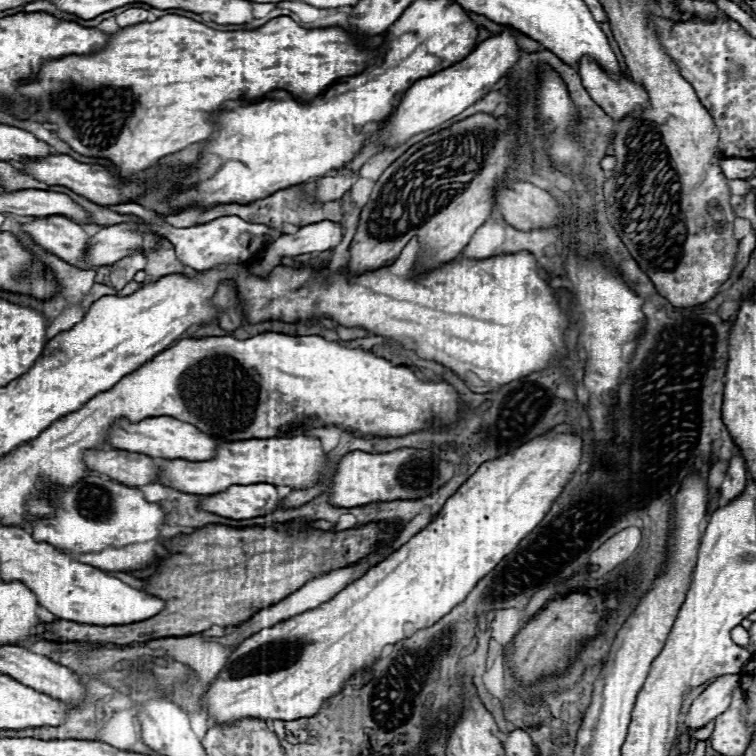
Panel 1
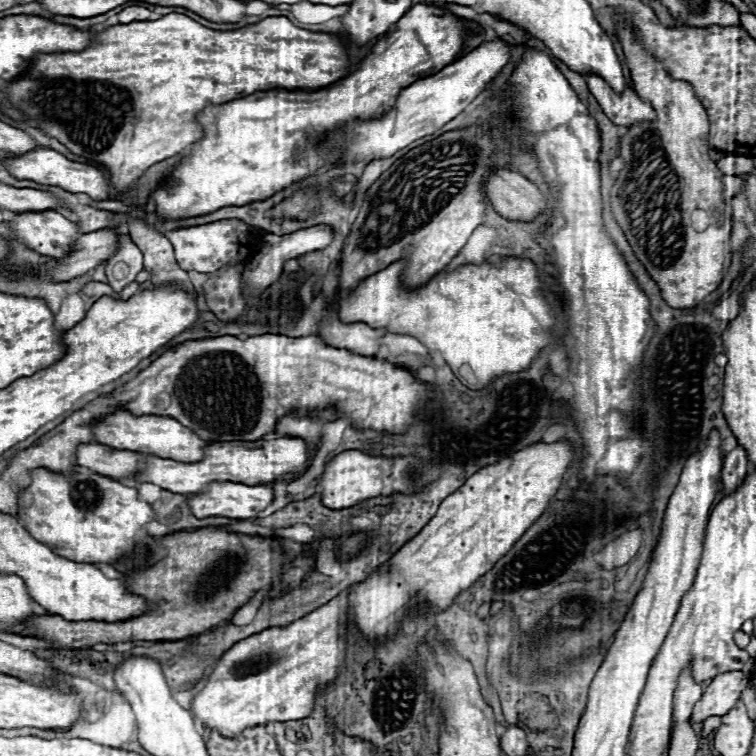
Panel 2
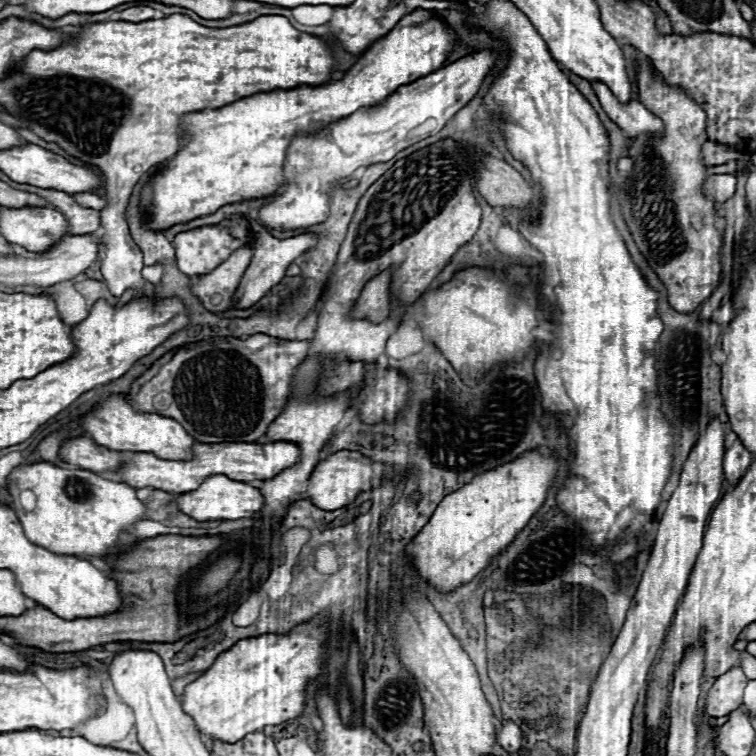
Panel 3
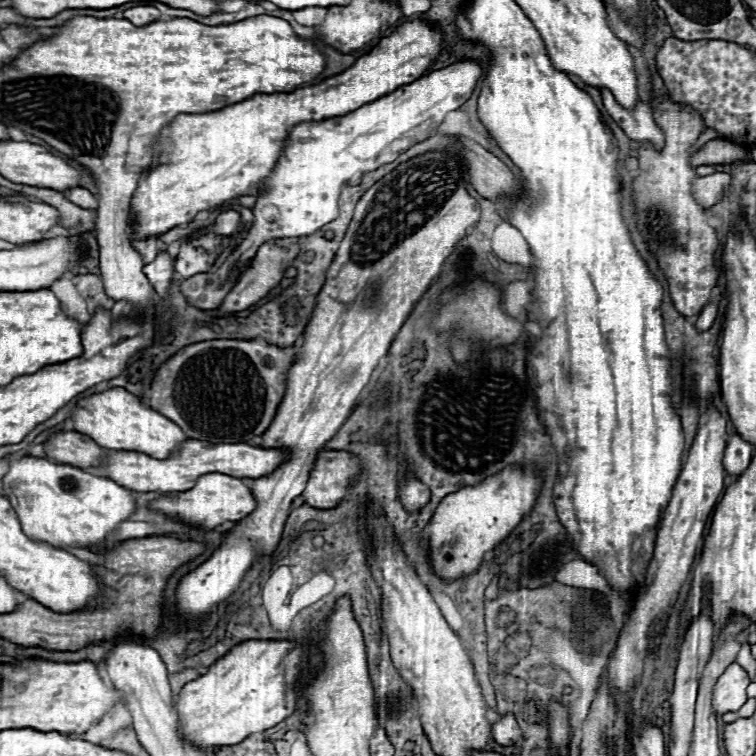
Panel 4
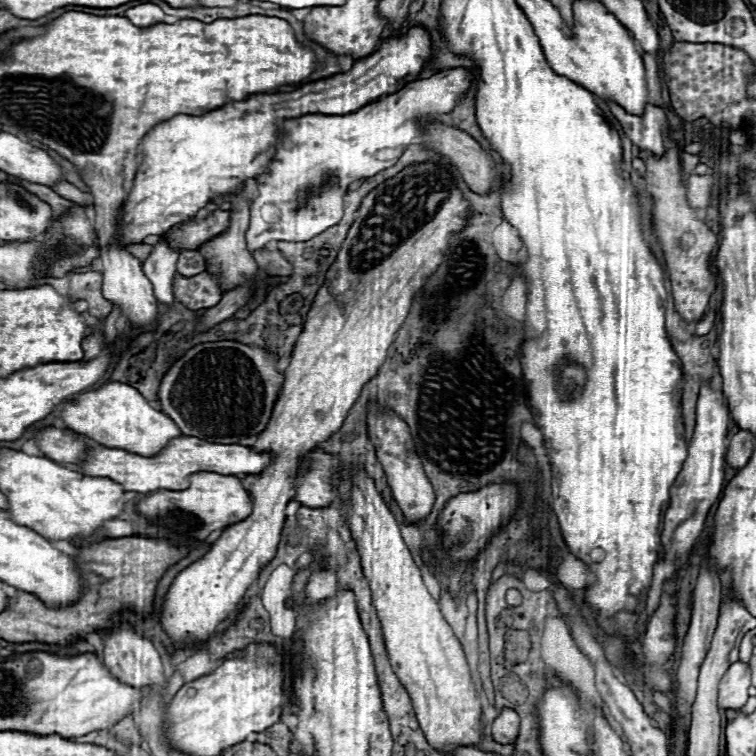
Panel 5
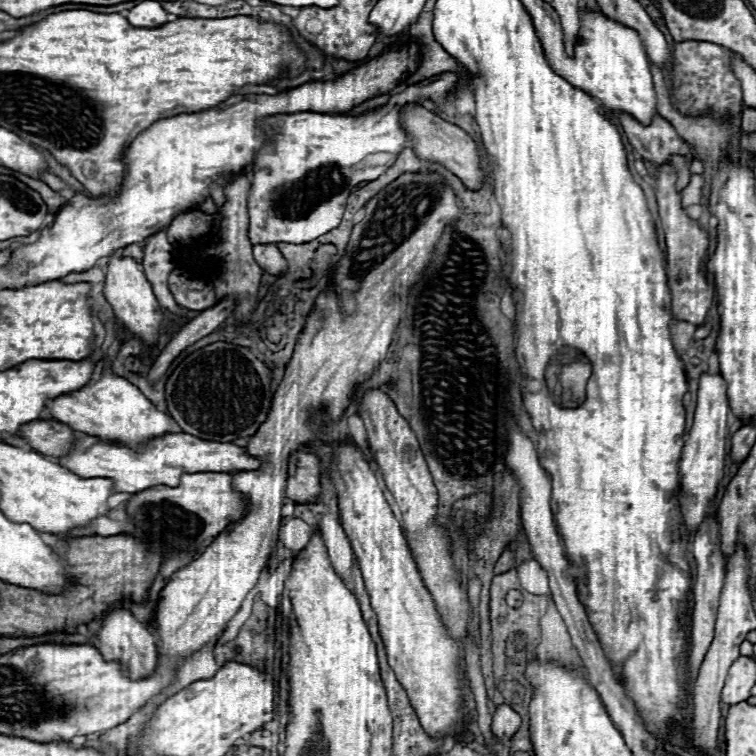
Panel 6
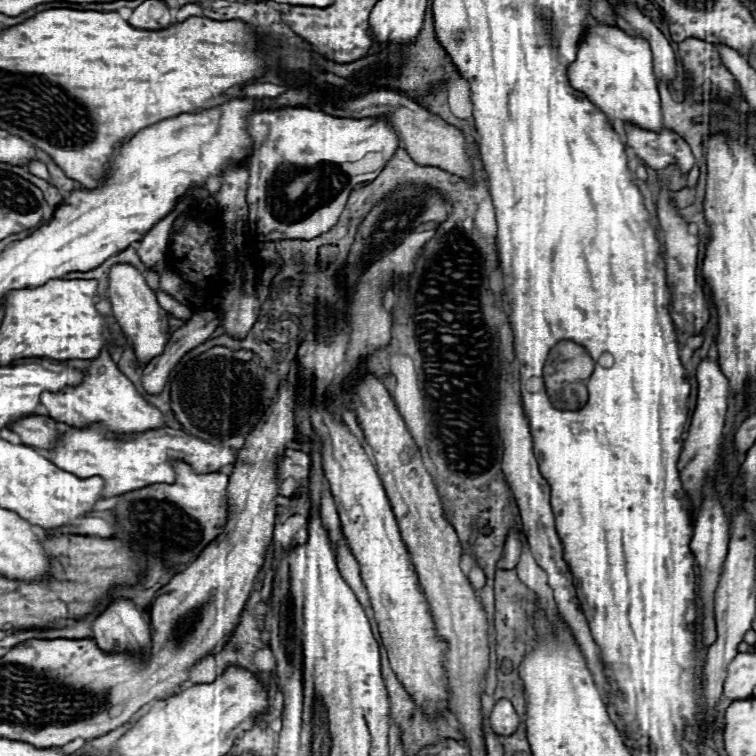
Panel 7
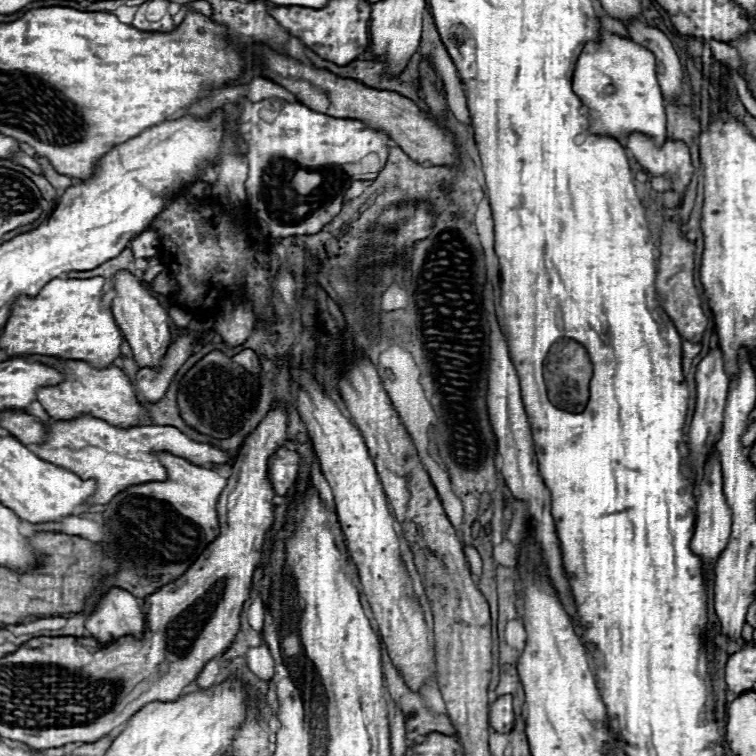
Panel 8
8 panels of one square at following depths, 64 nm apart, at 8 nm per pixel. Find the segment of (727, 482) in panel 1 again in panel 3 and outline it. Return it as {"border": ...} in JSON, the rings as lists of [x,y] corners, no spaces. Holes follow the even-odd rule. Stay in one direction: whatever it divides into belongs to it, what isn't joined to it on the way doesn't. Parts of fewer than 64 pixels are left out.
{"border":[[[736,440],[724,454],[724,476],[730,482],[730,486],[734,486],[744,476],[750,464],[752,464],[752,454],[746,450],[746,446],[740,440]]]}

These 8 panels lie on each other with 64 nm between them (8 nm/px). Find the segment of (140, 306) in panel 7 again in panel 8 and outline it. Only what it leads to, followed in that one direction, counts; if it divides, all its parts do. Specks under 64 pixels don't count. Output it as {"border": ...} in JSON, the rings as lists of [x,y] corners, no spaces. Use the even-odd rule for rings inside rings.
{"border":[[[128,272],[116,274],[114,290],[118,296],[112,300],[112,314],[114,314],[118,328],[122,330],[124,338],[128,340],[128,344],[132,348],[136,364],[140,368],[160,368],[162,358],[166,356],[168,346],[172,342],[166,310],[160,306],[160,302],[154,296],[150,296],[150,292],[144,288],[144,284]]]}

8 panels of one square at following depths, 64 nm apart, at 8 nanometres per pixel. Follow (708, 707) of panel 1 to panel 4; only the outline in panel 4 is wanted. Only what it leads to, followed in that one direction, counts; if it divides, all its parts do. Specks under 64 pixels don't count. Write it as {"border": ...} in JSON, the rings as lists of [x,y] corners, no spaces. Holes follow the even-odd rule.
{"border":[[[730,664],[726,672],[714,686],[712,708],[716,714],[738,712],[740,706],[746,702],[746,688],[750,684],[748,672],[740,664]]]}

